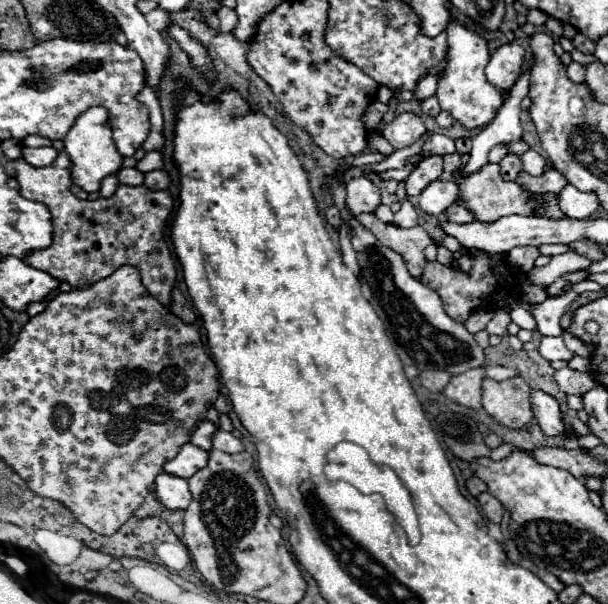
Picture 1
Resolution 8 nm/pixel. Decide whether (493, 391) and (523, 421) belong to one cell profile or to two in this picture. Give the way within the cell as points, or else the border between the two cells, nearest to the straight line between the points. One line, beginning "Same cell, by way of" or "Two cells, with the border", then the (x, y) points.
Same cell, by way of (507, 408)

